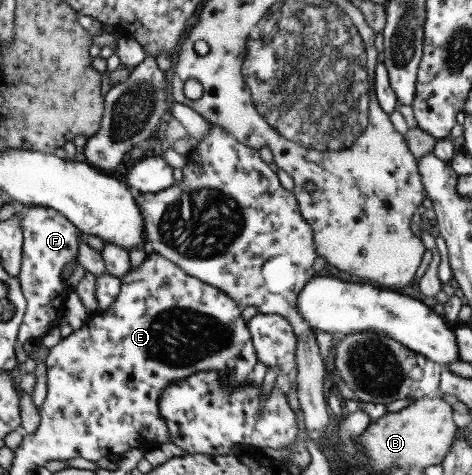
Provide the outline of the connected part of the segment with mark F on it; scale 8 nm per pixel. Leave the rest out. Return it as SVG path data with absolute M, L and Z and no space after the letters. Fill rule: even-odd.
M19 206L17 216L23 227L24 244L22 247L22 264L18 275L18 282L26 298L26 311L20 324L18 341L26 343L29 341L39 341L45 337L46 332L57 326L61 327L59 320L64 316L64 304L70 291L66 280L63 278L63 267L75 260L80 248L80 231L69 220L65 219L53 208L41 206Z

